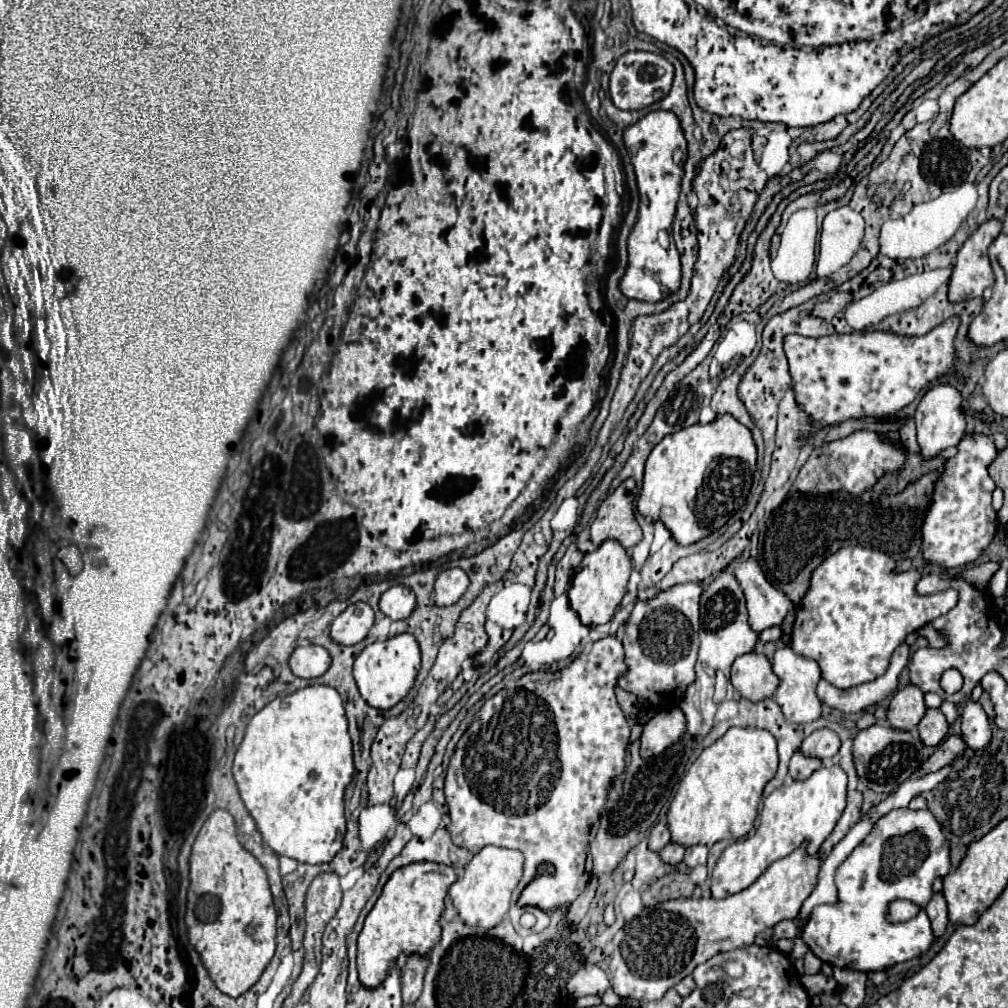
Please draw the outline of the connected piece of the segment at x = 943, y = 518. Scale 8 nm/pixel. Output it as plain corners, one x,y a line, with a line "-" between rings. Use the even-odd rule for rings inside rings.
966,434
960,444
954,458
944,462
944,472
934,482
932,490
932,502
926,510
924,524
922,524
922,554
924,562
936,564
942,568
958,568
972,564
992,542
996,534
994,526
994,508
992,508
992,492
994,492
994,480
988,474
988,466
992,464
996,456
996,448
992,452
992,440
986,434

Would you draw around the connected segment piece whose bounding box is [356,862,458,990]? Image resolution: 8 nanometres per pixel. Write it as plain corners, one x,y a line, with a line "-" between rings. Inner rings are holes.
414,862
398,868
388,878
358,936
356,964
358,978
364,988
378,988
384,982
390,964
394,964
400,954
426,956
440,942
440,918
444,912
444,898
456,878
458,876
452,866
436,862

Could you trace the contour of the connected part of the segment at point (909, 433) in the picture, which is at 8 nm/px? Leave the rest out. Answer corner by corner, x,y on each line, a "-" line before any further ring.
908,417
906,424
899,430
901,443
910,453
920,455
920,448
917,444
916,426
913,417

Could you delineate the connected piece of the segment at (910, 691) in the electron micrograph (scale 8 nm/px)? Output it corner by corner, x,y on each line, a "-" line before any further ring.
904,686
900,688
886,710
886,722
894,730
912,730
918,726
918,722
926,714
926,704
924,704
924,692
918,686

